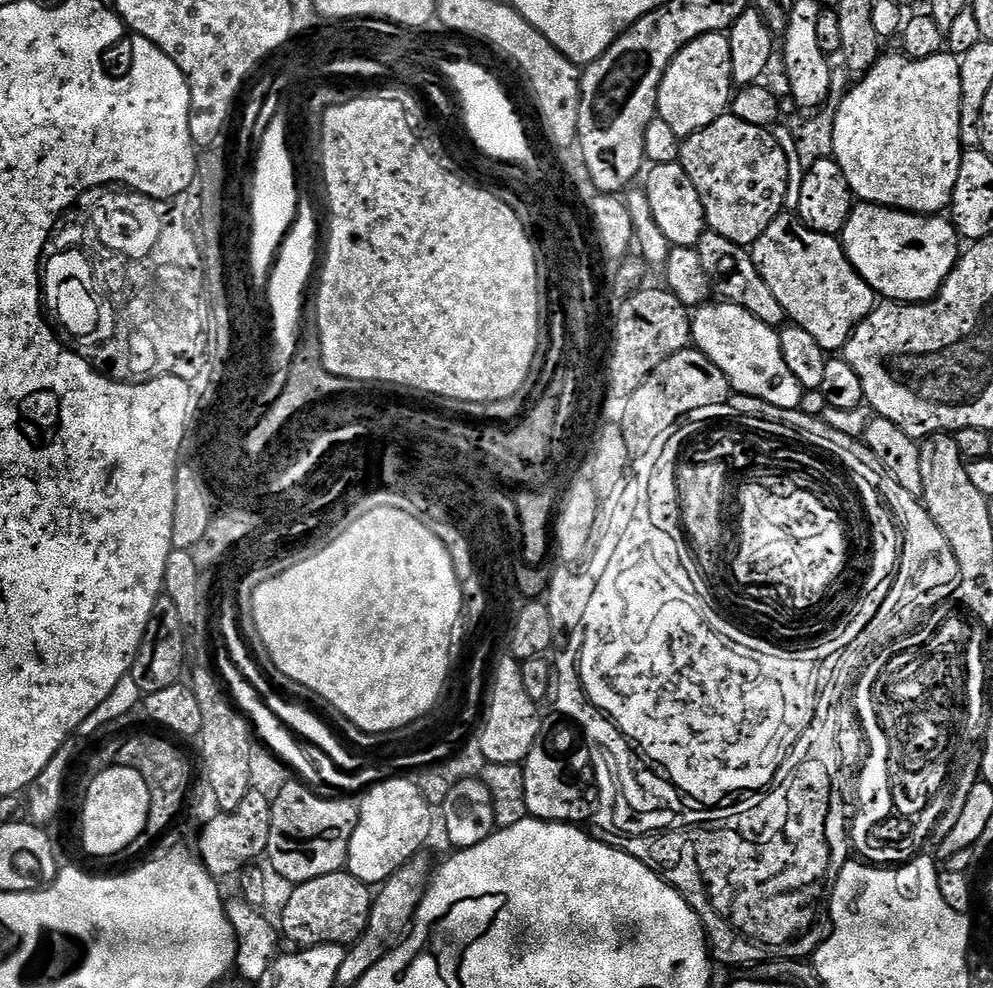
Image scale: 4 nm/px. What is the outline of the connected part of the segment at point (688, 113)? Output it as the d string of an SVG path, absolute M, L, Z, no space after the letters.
M711 32L705 36L699 36L694 42L690 42L670 62L666 74L660 83L658 90L658 102L656 103L656 114L659 120L667 122L674 129L674 134L682 138L693 136L698 130L710 126L718 117L729 111L732 103L733 93L728 88L733 87L732 71L730 70L730 46L728 37L722 32Z

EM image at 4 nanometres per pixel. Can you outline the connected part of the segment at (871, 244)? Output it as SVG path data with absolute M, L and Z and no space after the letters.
M863 202L853 207L842 233L842 243L857 274L885 301L897 304L933 300L962 255L962 237L951 219Z

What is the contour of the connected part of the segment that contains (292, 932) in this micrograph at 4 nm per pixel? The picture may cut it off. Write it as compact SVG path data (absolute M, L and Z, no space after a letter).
M347 870L311 879L297 885L292 892L282 910L278 926L285 941L292 942L293 947L303 950L322 944L350 946L366 930L374 892Z

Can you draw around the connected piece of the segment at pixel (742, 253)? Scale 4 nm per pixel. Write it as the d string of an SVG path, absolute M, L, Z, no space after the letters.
M705 230L702 238L695 246L698 258L702 262L702 270L712 283L712 291L721 301L742 306L742 310L752 311L762 322L780 330L785 327L786 317L782 310L782 302L774 298L770 286L766 286L766 278L758 274L758 266L754 266L751 251L738 242L730 242L730 238L722 238L722 234Z

